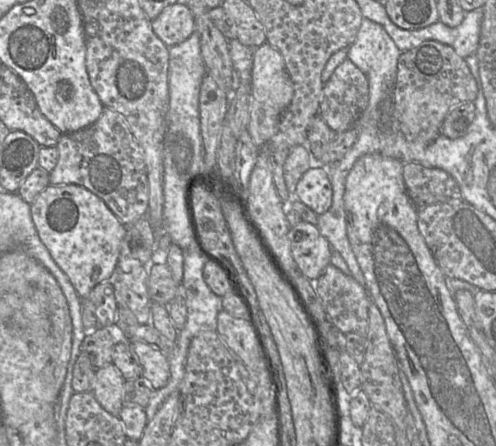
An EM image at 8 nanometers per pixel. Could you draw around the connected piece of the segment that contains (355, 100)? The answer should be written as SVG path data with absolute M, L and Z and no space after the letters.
M345 59L324 83L318 114L335 133L351 129L369 98L368 80L350 60Z

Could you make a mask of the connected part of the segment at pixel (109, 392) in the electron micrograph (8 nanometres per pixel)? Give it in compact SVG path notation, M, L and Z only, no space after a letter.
M113 363L98 368L92 393L99 404L113 416L118 416L124 402L125 379Z

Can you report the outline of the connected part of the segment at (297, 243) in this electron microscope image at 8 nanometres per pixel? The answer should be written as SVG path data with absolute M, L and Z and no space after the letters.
M301 221L289 230L292 257L300 273L316 280L330 264L332 248L317 226Z

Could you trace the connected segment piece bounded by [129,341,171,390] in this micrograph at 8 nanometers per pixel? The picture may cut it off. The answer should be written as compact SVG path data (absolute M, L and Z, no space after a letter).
M142 341L129 342L142 366L142 377L153 389L164 387L171 376L168 354Z

